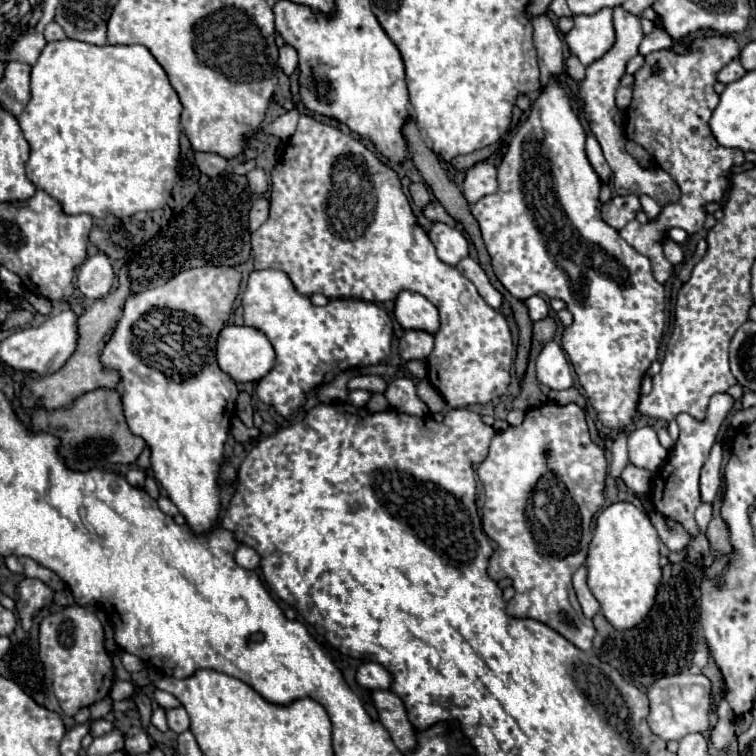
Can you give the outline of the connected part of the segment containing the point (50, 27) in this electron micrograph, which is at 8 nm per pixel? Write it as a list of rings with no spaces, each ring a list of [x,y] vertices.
[[[51,22],[45,26],[45,40],[51,42],[51,40],[63,40],[65,38],[65,32],[63,28],[57,24],[57,22]]]

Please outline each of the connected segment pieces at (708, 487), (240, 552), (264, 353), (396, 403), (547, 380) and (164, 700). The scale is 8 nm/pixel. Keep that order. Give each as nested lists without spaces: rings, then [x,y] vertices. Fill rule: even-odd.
[[[721,444],[711,448],[707,462],[701,468],[701,498],[703,502],[713,502],[719,488],[722,486],[721,478]]]
[[[239,546],[237,552],[235,552],[235,562],[241,566],[241,568],[257,568],[259,564],[259,556],[251,550],[251,548],[245,548],[245,546]]]
[[[229,324],[219,332],[219,338],[217,338],[217,362],[221,370],[227,372],[235,382],[257,382],[273,368],[275,352],[271,342],[261,330]]]
[[[409,376],[395,378],[387,386],[387,390],[385,390],[385,398],[399,412],[413,414],[413,416],[425,416],[425,414],[429,414],[429,410],[425,408],[425,404],[415,394],[415,384],[413,384],[413,380]]]
[[[549,342],[543,346],[541,354],[537,356],[537,380],[551,390],[565,390],[573,386],[569,362],[559,344]]]
[[[155,689],[153,693],[154,700],[163,708],[175,708],[179,707],[181,703],[170,693]]]

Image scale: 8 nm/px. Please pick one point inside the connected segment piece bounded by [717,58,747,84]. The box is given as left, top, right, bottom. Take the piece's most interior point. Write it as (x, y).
(733, 71)

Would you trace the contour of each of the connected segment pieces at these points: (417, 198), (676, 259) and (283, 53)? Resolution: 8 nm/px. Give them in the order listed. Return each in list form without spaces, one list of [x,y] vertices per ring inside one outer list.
[[[417,182],[417,184],[411,184],[409,186],[409,194],[411,194],[411,198],[413,198],[413,202],[419,206],[419,208],[425,208],[427,204],[429,204],[429,190],[425,188],[425,184],[423,182]]]
[[[667,240],[667,242],[663,242],[663,252],[665,252],[665,258],[675,266],[675,264],[679,264],[681,260],[683,260],[683,252],[681,252],[681,246],[679,244],[675,244],[673,240]]]
[[[287,44],[279,50],[279,68],[287,76],[291,76],[293,70],[297,68],[297,52],[293,52],[293,48],[289,48]]]

